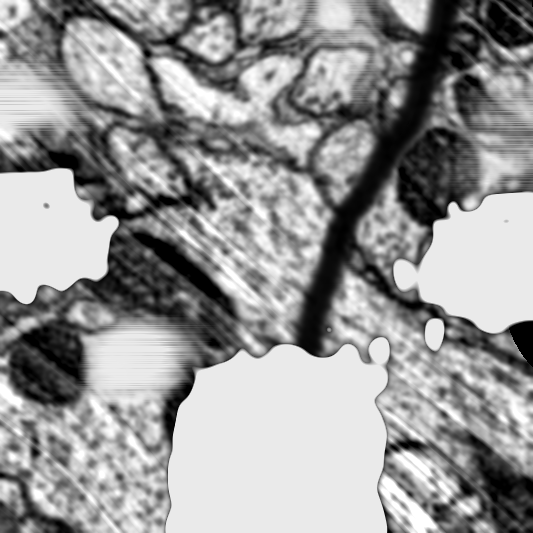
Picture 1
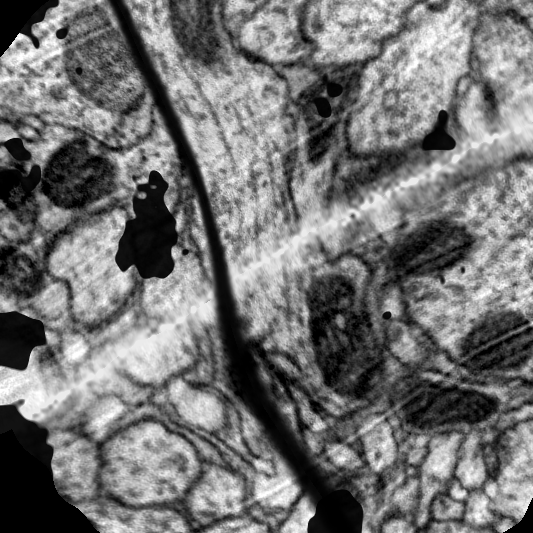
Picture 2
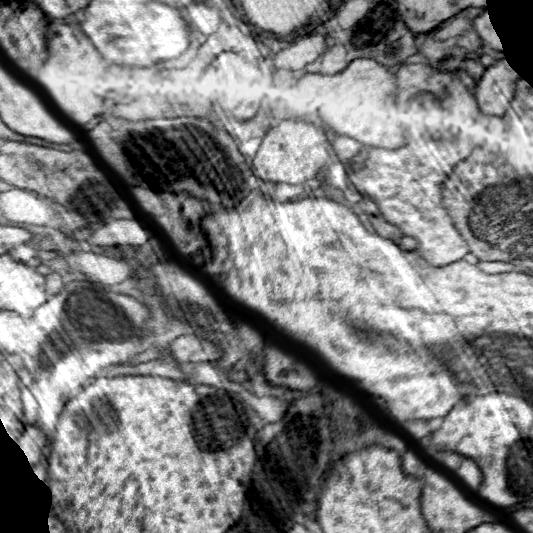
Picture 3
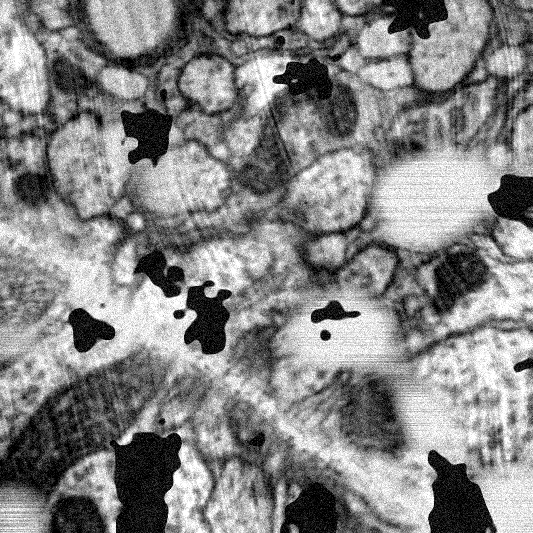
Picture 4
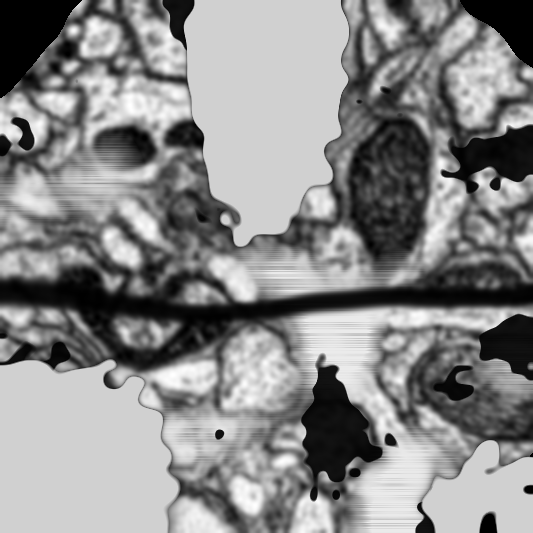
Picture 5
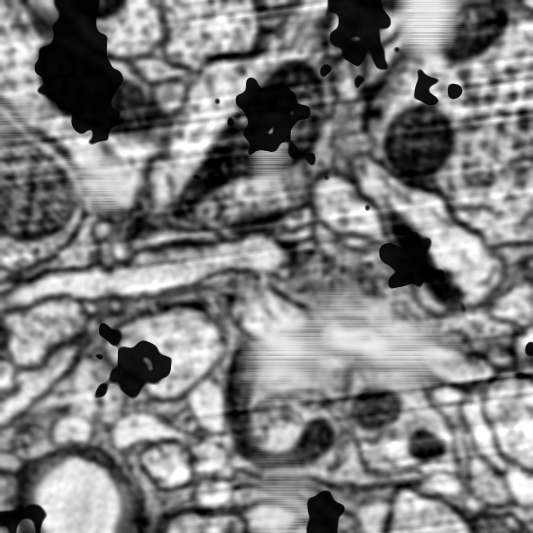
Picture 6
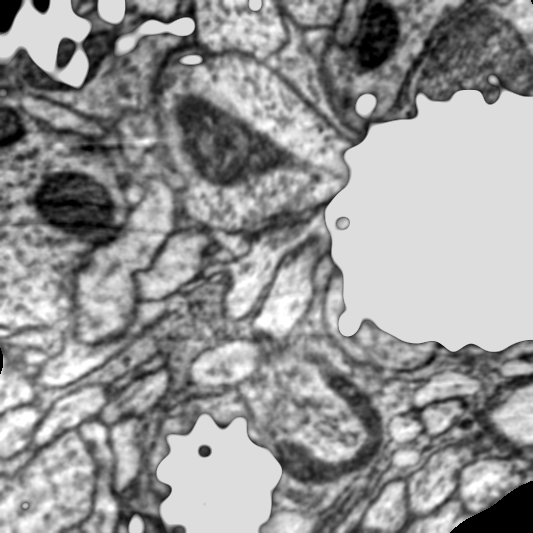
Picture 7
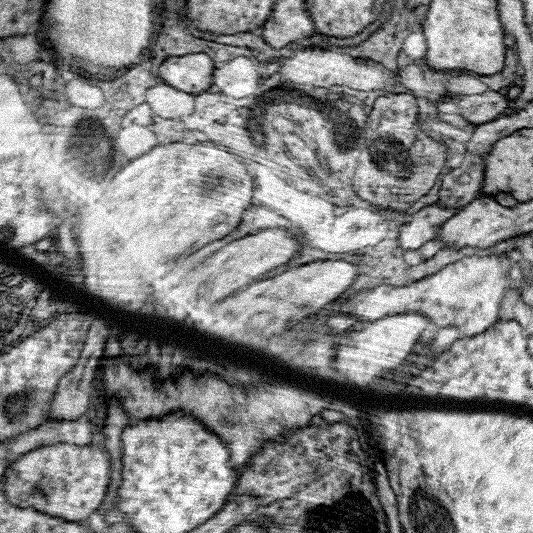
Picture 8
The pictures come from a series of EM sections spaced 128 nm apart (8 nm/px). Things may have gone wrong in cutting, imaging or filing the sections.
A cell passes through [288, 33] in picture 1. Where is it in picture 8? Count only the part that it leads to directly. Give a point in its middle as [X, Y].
[242, 2]

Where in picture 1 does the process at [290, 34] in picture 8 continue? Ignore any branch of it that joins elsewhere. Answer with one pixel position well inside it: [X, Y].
[214, 38]

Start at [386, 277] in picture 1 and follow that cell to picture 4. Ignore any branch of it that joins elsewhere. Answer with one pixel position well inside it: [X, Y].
[33, 214]

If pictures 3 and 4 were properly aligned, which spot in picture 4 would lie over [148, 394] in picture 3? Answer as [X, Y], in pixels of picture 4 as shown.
[466, 353]

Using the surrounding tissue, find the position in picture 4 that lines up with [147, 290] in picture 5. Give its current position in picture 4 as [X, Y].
[362, 192]

